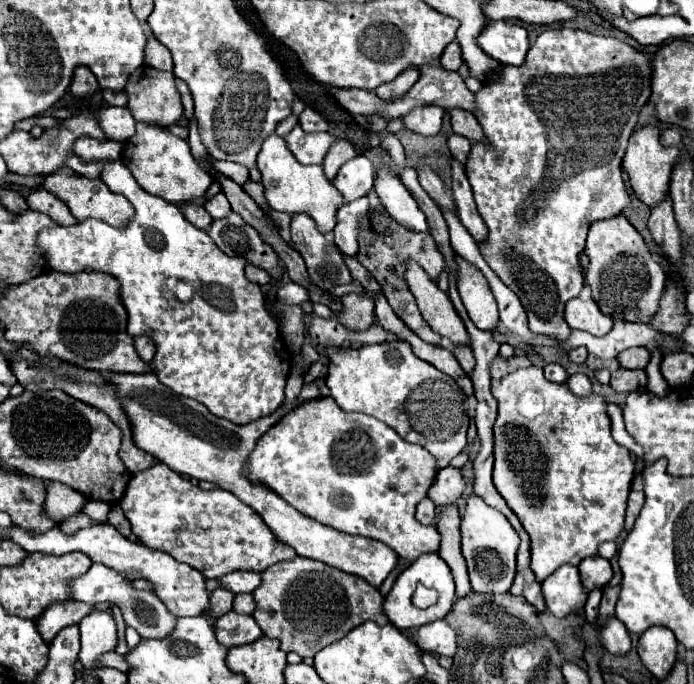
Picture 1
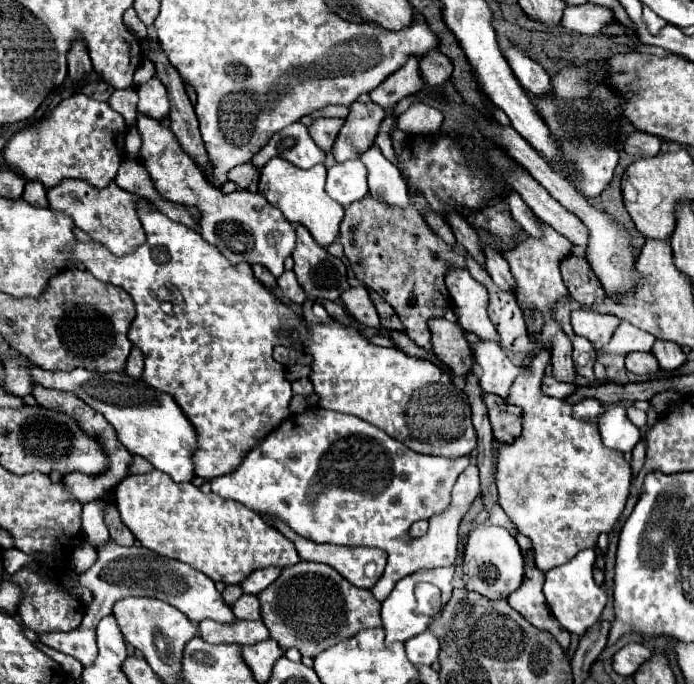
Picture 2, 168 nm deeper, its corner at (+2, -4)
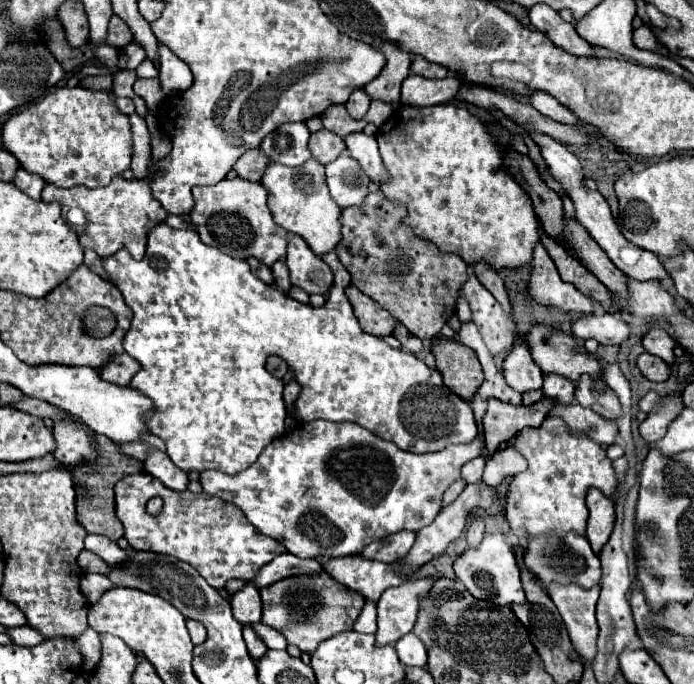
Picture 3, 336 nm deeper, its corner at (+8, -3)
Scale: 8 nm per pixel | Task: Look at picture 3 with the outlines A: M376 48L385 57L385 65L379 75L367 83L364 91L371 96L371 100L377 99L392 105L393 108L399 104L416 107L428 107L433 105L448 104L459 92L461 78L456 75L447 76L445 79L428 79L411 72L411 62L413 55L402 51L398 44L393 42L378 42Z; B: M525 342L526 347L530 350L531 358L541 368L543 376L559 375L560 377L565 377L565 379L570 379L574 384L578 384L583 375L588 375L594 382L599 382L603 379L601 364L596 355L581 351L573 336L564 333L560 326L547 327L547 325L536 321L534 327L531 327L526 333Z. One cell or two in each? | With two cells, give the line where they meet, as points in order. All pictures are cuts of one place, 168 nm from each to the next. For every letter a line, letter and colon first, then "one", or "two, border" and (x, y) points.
A: two, border (410, 71), (400, 86), (400, 103)
B: one

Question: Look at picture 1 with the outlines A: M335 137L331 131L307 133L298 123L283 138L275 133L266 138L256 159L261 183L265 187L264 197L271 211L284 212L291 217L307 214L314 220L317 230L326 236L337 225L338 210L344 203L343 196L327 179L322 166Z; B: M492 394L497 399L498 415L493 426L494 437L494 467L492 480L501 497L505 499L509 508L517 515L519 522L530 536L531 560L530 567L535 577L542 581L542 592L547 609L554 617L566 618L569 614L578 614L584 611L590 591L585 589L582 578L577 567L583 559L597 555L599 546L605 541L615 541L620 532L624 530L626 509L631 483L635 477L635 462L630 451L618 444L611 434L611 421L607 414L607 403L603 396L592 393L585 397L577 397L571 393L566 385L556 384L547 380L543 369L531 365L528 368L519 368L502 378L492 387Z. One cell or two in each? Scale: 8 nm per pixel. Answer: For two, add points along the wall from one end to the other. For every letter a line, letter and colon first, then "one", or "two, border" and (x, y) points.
A: two, border (282, 138), (286, 148), (298, 161), (303, 164), (321, 165)
B: two, border (576, 565), (573, 563), (563, 563), (545, 579), (541, 580)

